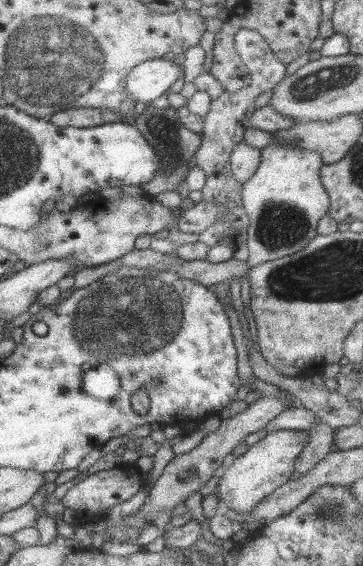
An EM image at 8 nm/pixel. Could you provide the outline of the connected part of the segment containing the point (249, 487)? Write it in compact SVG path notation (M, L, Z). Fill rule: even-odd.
M276 430L267 432L264 438L260 439L242 454L233 460L232 465L224 469L224 474L219 478L216 494L219 500L227 504L233 511L247 513L261 499L270 494L274 489L286 483L291 475L295 458L307 443L308 434L302 430Z

